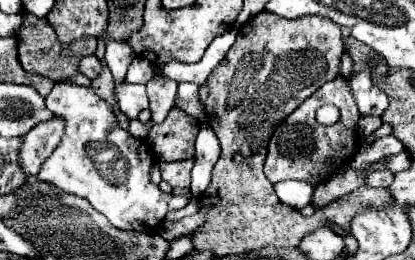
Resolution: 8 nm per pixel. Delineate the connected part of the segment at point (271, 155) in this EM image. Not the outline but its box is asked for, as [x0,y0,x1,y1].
[265,76,361,184]

